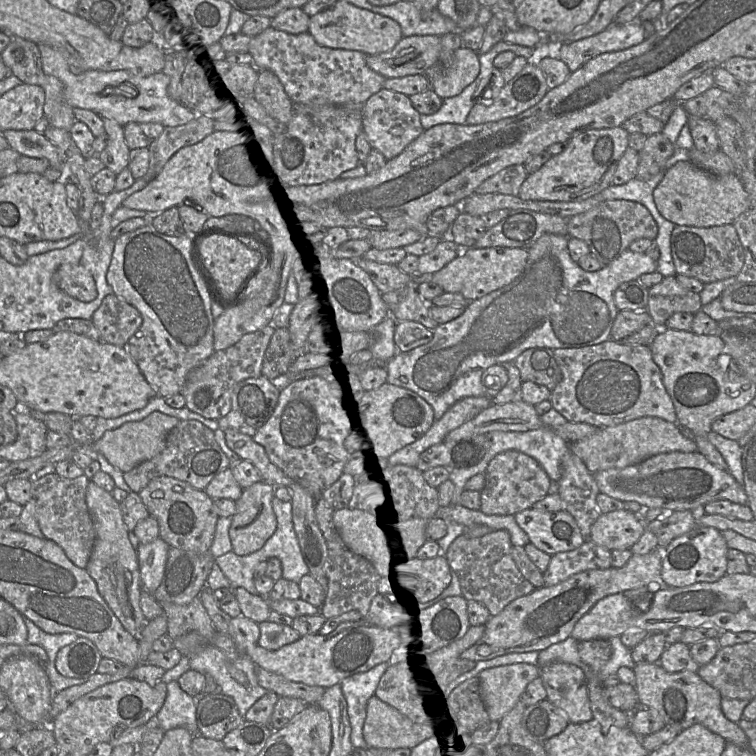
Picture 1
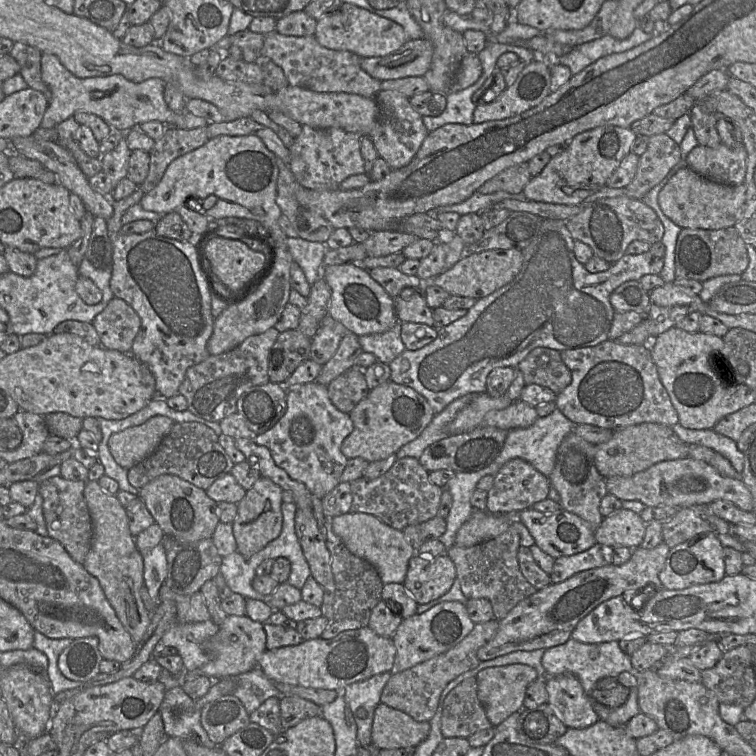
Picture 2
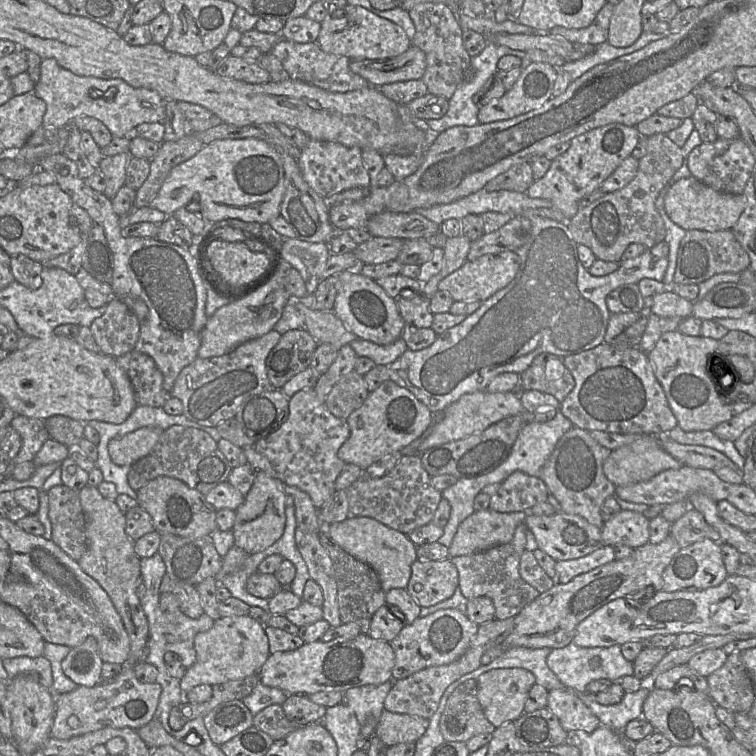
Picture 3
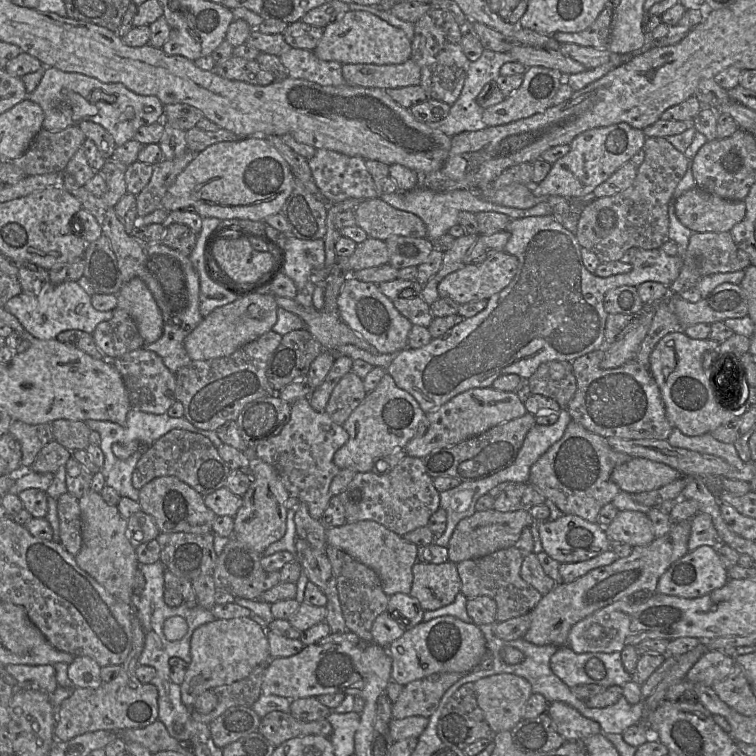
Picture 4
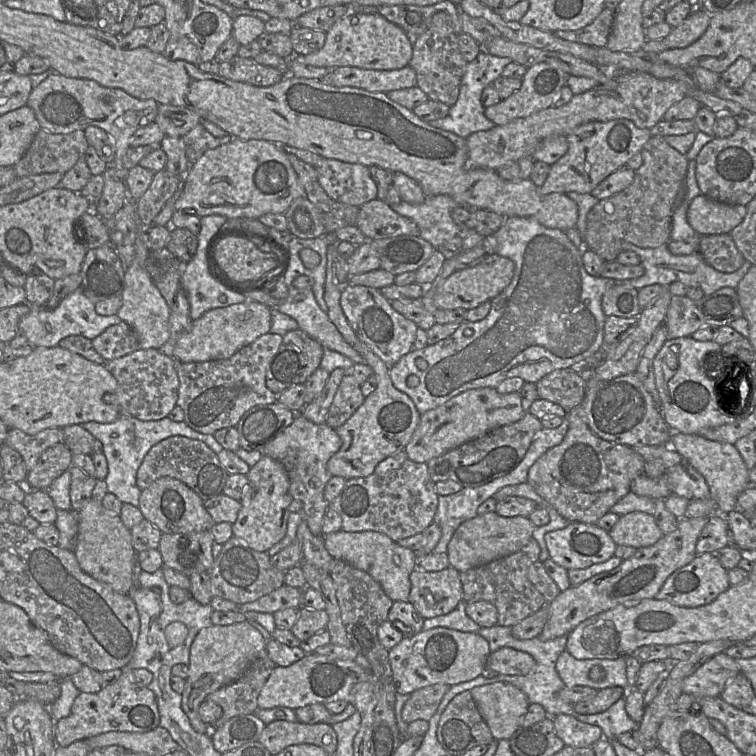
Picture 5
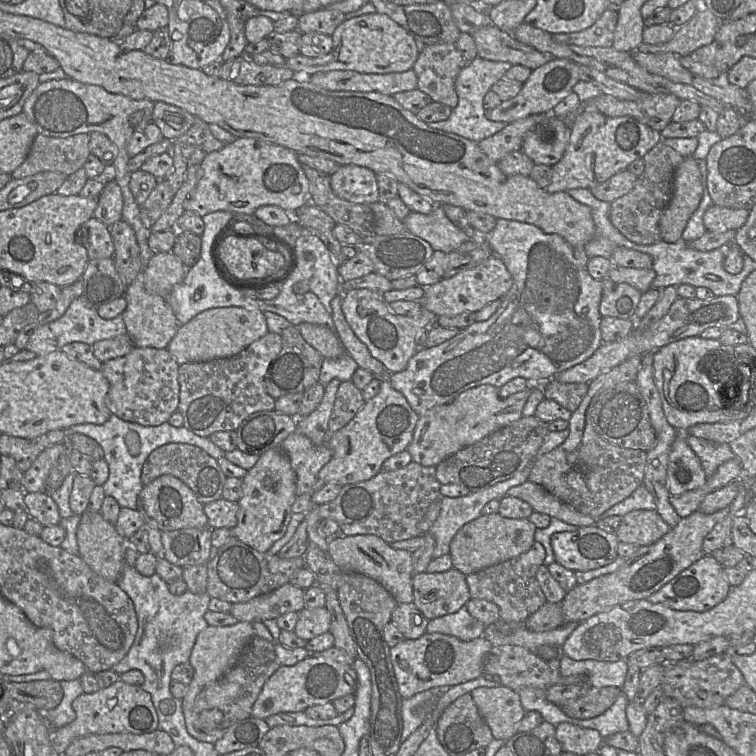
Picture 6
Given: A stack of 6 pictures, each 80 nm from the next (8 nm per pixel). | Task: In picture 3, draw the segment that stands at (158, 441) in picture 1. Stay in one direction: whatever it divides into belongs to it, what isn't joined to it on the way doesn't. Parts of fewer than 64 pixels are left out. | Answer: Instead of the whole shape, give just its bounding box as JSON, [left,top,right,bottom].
[108,426,163,466]

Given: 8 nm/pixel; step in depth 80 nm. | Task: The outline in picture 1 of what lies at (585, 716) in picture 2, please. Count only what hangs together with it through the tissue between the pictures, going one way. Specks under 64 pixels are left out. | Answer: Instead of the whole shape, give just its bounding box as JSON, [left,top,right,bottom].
[540,662,593,723]

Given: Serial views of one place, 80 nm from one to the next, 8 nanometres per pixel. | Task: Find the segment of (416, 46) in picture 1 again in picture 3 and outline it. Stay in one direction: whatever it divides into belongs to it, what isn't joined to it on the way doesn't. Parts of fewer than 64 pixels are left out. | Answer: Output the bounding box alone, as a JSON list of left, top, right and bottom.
[350,45,426,86]

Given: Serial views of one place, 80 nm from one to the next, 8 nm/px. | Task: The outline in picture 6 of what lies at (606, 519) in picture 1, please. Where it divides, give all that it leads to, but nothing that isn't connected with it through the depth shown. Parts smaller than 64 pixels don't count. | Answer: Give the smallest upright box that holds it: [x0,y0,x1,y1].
[615,510,670,547]

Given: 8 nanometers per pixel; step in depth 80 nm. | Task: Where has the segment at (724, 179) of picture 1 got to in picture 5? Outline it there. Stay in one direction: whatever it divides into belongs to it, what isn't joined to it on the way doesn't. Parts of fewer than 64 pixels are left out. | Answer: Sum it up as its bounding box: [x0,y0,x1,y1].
[687,194,746,235]

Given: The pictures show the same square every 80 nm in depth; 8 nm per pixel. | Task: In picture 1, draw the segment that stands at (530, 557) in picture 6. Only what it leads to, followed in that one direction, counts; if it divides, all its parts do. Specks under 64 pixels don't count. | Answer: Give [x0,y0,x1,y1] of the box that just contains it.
[445,530,536,616]

